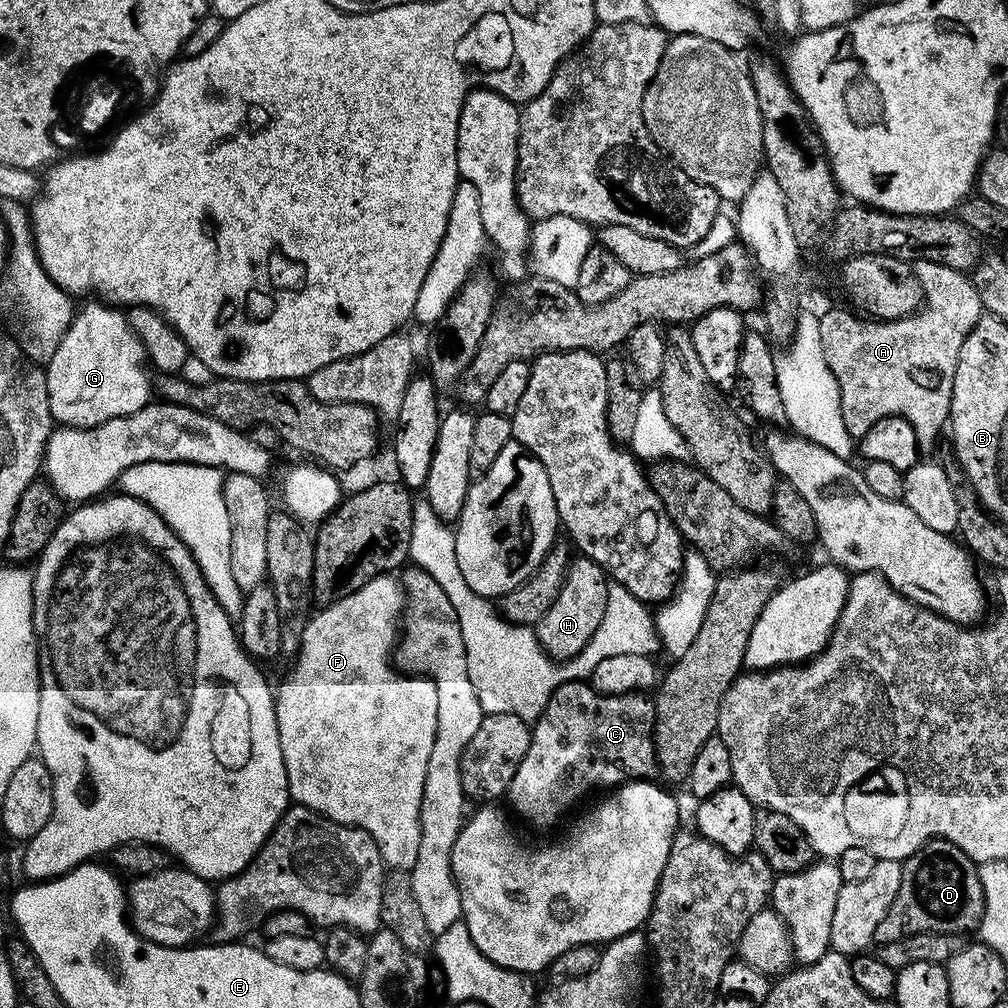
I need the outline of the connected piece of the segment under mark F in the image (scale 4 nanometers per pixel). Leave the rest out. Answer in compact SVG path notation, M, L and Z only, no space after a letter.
M392 574L374 578L354 594L342 596L333 604L321 607L320 613L309 619L300 639L300 650L291 661L292 669L285 674L280 689L277 687L274 692L278 738L286 766L289 797L297 805L309 808L311 812L319 812L327 820L349 824L352 828L361 828L363 832L370 834L385 865L392 870L410 870L418 859L422 786L426 782L426 765L430 762L430 750L434 748L434 734L438 730L438 690L434 690L434 682L426 676L401 674L390 659L398 644L398 625L401 623L403 610L404 590L401 581Z

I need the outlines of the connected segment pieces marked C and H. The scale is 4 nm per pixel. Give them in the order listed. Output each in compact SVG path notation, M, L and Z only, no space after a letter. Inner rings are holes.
M583 680L567 681L554 690L550 702L542 710L540 717L531 725L532 737L530 738L530 750L526 750L526 758L518 762L518 770L514 770L514 778L510 782L506 793L506 800L512 803L512 808L528 824L533 824L536 828L548 828L551 824L556 824L583 796L588 796L591 792L596 792L599 788L612 790L617 786L630 780L652 780L657 775L658 765L656 762L656 741L654 739L654 725L656 723L656 706L647 695L637 692L628 693L602 693L592 687L591 683Z
M576 558L569 564L562 590L558 598L554 598L554 606L550 606L550 610L546 610L546 614L542 614L534 626L538 642L553 660L559 662L570 659L594 638L594 632L602 624L606 611L609 583L608 573L593 560Z

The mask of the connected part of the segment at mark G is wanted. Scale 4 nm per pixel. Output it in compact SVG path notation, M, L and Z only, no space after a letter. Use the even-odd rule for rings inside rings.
M107 302L92 303L96 304L88 304L84 309L81 307L79 311L75 313L73 320L69 324L69 328L66 330L61 340L61 345L58 346L58 350L54 353L54 358L46 365L50 414L57 425L66 428L93 428L102 422L110 422L110 418L122 418L126 414L134 414L134 410L142 410L142 406L146 406L150 403L154 396L154 380L151 375L148 377L149 369L146 367L144 347L138 338L138 334L134 334L134 330L129 326L127 315L125 315L119 307L113 306Z

